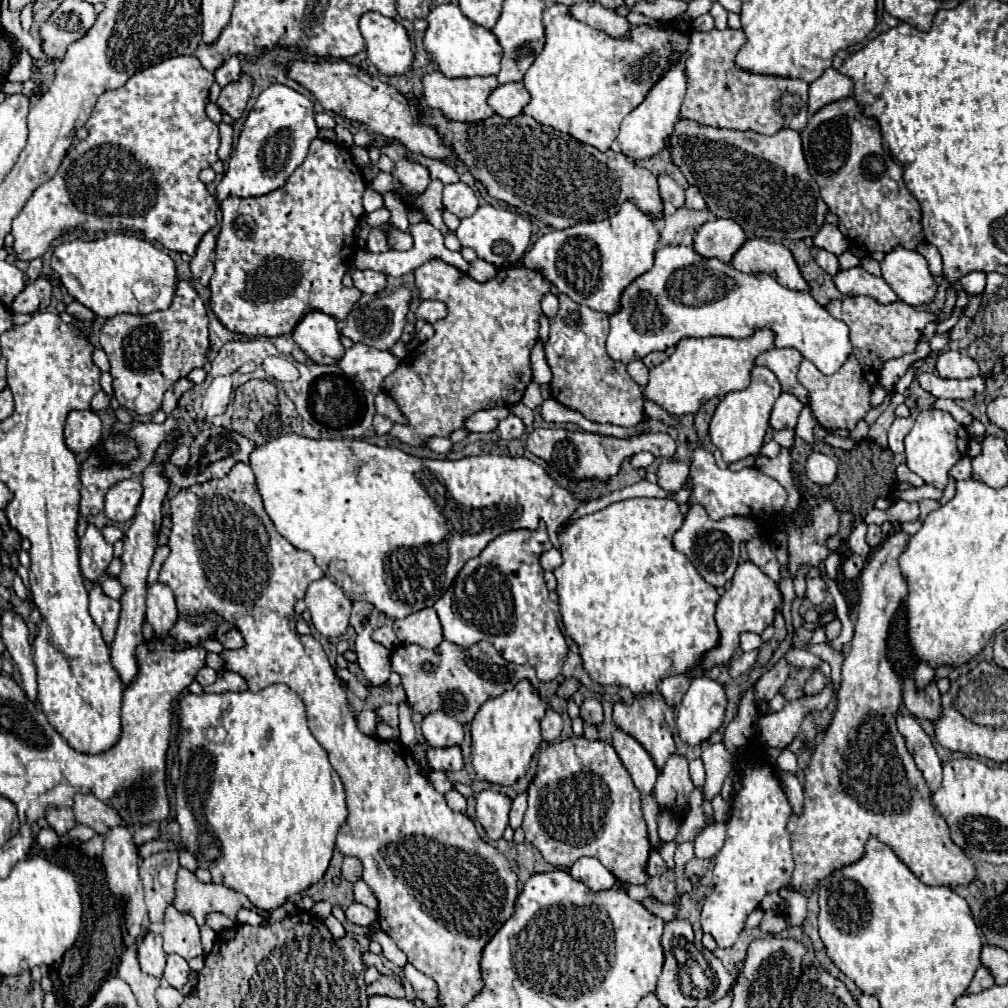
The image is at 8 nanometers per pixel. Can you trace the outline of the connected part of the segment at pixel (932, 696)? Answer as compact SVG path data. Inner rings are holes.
M906 677L902 699L904 699L906 709L914 717L934 721L940 715L940 691L936 683L928 683L924 689L918 689L914 683L914 677Z

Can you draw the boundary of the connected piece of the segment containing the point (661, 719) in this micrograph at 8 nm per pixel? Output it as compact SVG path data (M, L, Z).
M646 693L646 695L636 695L632 703L624 703L624 701L614 703L614 723L618 725L618 729L640 741L644 749L652 755L658 769L662 769L666 759L676 751L672 737L674 719L676 719L676 709L660 695Z

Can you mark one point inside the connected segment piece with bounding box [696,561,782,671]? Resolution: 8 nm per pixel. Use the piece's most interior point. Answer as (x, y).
(749, 606)

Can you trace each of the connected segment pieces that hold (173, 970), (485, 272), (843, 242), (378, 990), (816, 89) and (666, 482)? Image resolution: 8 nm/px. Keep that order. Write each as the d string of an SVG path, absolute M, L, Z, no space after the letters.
M168 955L168 963L166 963L166 969L164 969L164 979L168 981L168 985L172 985L174 989L180 991L190 979L188 963L180 955Z
M478 259L478 261L474 261L474 263L470 265L468 275L470 275L472 279L484 283L484 281L492 281L492 279L494 279L494 269L496 269L496 267L494 267L492 263Z
M824 223L818 233L812 237L814 241L814 247L820 247L820 249L826 249L834 255L840 255L848 249L848 239L840 233L840 229L836 225L830 225L830 223Z
M382 975L378 981L368 985L368 995L390 995L390 997L404 997L404 987L398 977Z
M826 69L820 79L810 83L810 101L808 101L808 113L820 111L824 105L846 99L852 93L852 81L844 77L836 69Z
M664 461L658 467L658 485L666 491L680 491L688 479L688 465L684 461Z

